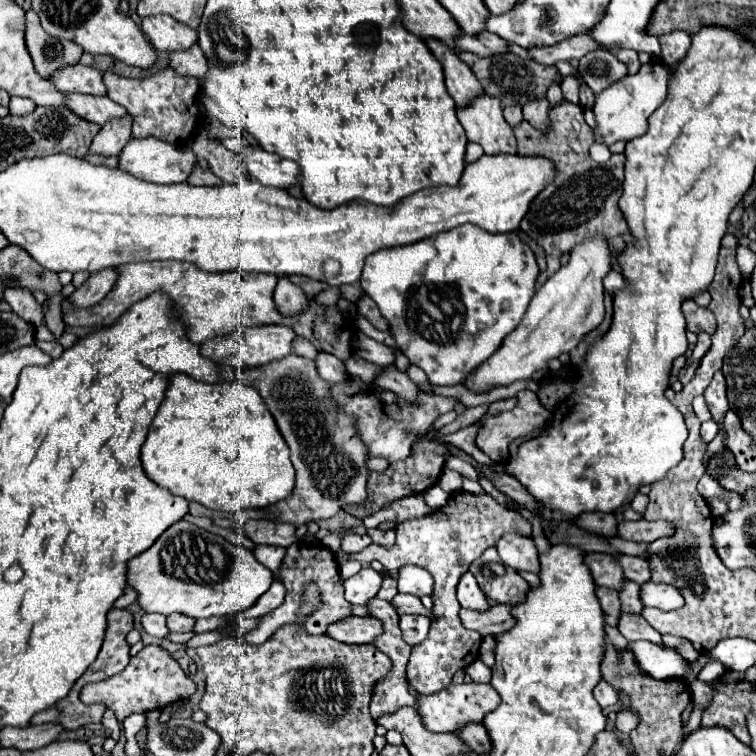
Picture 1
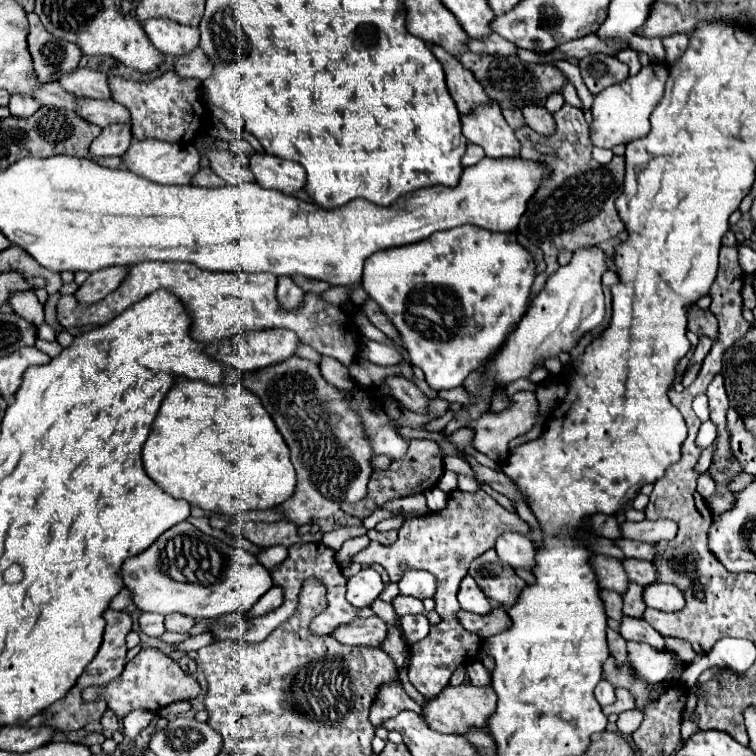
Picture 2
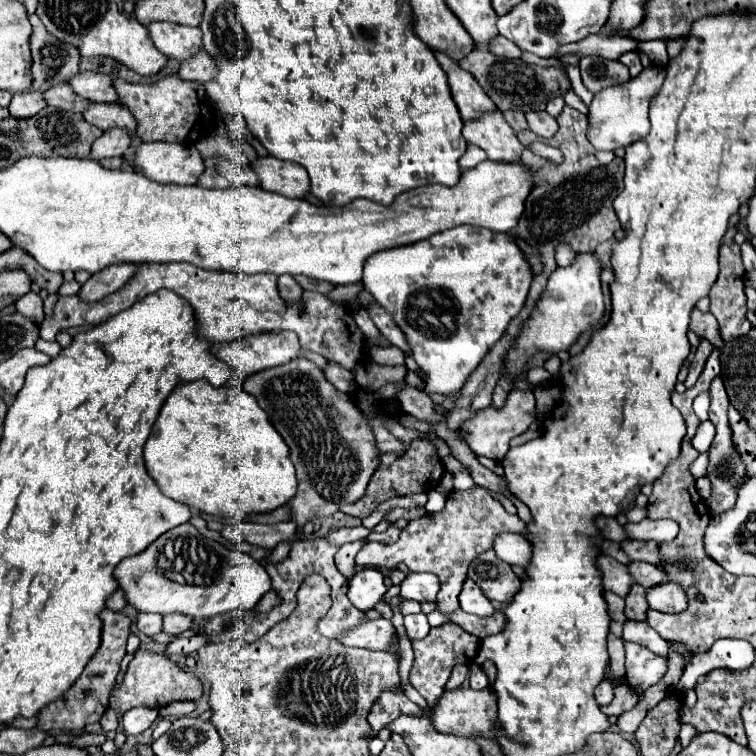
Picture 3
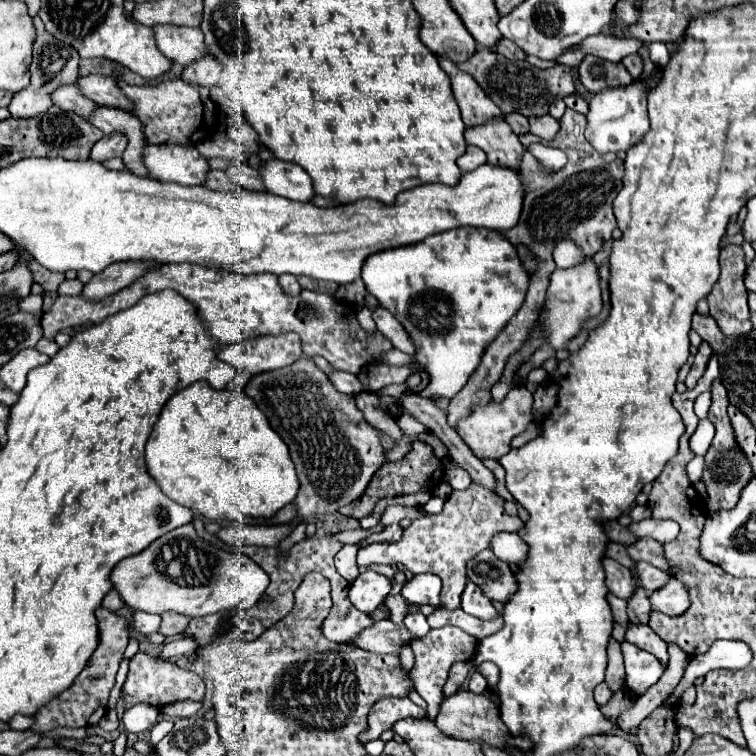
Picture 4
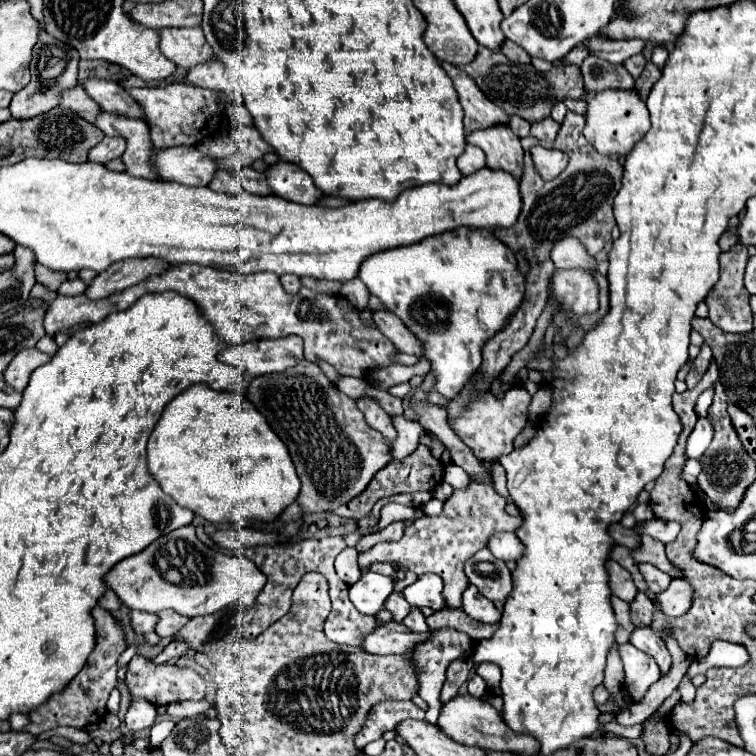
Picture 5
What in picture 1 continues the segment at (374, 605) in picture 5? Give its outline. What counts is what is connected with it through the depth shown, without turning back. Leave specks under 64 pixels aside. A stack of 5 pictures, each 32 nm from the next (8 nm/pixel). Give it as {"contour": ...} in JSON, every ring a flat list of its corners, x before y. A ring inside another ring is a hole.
{"contour":[[364,566,358,574,344,580,346,600,350,604,362,604,364,606,370,598,376,596,376,592,380,590,380,584,382,584,380,574,374,568]]}

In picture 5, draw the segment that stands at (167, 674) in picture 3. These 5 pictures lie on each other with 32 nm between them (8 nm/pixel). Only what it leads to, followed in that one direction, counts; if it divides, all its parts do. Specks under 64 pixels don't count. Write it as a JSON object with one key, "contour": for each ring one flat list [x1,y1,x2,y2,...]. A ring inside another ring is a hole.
{"contour":[[136,654,128,664,126,688,130,692,130,700,148,700,154,706,166,706,182,700,202,700,206,696,206,682,190,668,178,668,172,664,156,664,150,658]]}

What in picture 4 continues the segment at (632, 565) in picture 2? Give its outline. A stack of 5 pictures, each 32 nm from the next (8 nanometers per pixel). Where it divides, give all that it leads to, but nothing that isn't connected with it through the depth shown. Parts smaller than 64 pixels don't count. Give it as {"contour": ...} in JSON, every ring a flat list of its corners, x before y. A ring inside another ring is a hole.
{"contour":[[638,562,634,566,634,570,636,570,636,576,638,576,638,582,646,588,646,592,662,588,670,580,670,576,666,572,662,572,660,568,654,568,648,562]]}

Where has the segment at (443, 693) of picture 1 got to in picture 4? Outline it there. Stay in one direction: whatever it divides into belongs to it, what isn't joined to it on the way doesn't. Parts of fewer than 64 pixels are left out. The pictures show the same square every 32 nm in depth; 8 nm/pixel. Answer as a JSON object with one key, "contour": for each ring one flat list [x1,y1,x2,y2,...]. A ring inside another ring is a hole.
{"contour":[[458,690,452,696,442,698,442,704,440,704,440,710,438,710,434,724,446,736,454,736,454,738,462,738,462,740,476,740,476,742,480,740,480,742,488,742,488,744,500,746,500,748,504,746,504,742,514,744,518,748,530,748,530,740,508,736,508,730,504,728,500,716,498,716,498,708,494,706,488,690,482,694,476,694,470,690]]}

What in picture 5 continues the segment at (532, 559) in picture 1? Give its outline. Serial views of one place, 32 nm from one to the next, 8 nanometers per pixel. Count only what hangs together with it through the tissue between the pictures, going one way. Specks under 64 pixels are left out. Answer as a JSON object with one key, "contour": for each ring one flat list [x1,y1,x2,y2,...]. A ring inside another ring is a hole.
{"contour":[[496,532,492,536,492,540,488,540,488,548,496,558,500,558,504,562,508,562,508,560,516,562,524,556,524,544,512,532]]}

